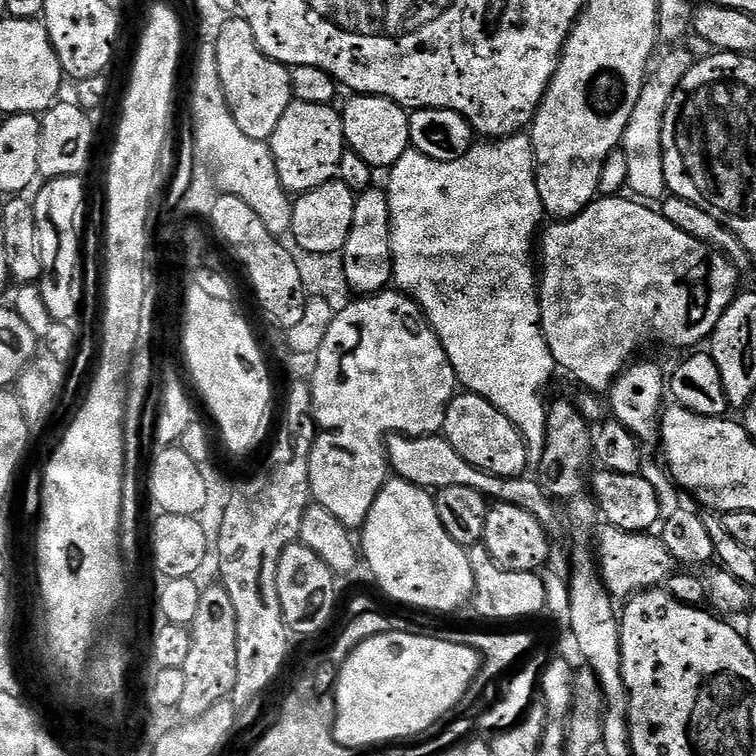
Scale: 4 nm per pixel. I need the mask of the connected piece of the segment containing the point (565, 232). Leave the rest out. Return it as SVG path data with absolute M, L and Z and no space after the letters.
M623 195L606 196L592 201L588 207L582 209L576 216L568 220L556 220L549 223L543 229L538 240L538 283L540 285L540 317L542 318L542 330L546 338L546 346L550 346L550 354L554 358L557 369L569 372L578 383L592 392L607 393L612 384L620 376L620 373L637 359L640 352L640 344L665 344L668 348L695 349L697 346L711 337L712 332L718 326L718 318L730 306L730 302L738 294L736 288L736 275L738 269L723 252L704 244L698 238L678 230L659 211L647 208L647 203L636 198L623 200Z

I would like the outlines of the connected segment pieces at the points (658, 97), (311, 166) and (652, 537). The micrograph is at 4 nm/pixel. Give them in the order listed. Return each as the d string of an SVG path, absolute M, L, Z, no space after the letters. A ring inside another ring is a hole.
M684 46L669 47L672 49L661 60L659 57L655 61L654 67L649 71L648 78L642 86L642 94L638 94L638 103L630 114L630 122L626 122L622 150L626 154L626 163L630 170L627 191L636 198L648 198L644 196L657 196L657 198L660 198L666 192L666 185L664 183L664 151L662 150L664 115L666 114L666 106L670 106L670 98L678 90L678 86L682 86L682 78L686 78L686 74L690 74L694 63L694 56L691 56L686 49L680 47Z
M293 99L292 104L286 106L286 114L282 114L282 118L278 121L278 127L274 129L270 147L274 166L278 170L278 178L289 194L303 194L322 186L326 182L337 179L342 154L346 151L344 127L342 126L340 112L330 104L314 106L314 102L302 102Z
M606 524L597 531L597 534L598 567L604 580L604 586L611 593L613 599L626 600L629 596L636 595L647 588L657 587L675 569L676 561L670 554L669 548L665 546L663 539L655 533L622 531L621 528Z

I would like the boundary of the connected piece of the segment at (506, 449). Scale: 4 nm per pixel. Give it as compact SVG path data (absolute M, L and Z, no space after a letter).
M461 391L452 397L446 410L442 435L444 439L450 442L450 446L454 446L454 450L458 450L458 454L462 454L462 458L466 458L466 462L470 462L470 466L478 466L478 470L502 478L524 476L527 473L526 470L529 471L530 465L526 458L526 446L520 432L514 426L514 422L510 422L510 418L506 418L506 414L502 414L502 410L490 406L490 402L486 402L486 398L482 398L478 394Z

